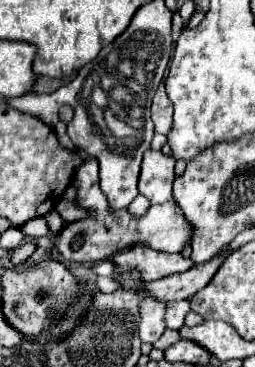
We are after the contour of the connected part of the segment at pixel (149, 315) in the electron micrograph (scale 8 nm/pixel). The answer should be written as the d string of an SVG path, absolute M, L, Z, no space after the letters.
M150 296L144 298L144 302L140 304L140 314L142 314L140 338L142 338L142 342L156 342L162 336L162 332L166 330L164 312L166 312L166 306L162 302L156 302Z

